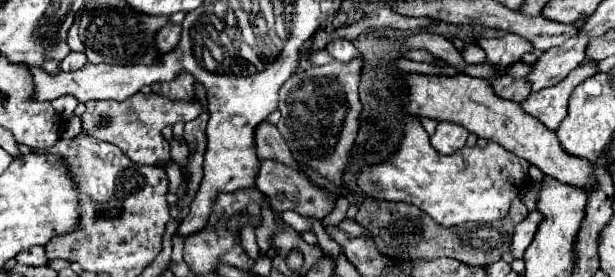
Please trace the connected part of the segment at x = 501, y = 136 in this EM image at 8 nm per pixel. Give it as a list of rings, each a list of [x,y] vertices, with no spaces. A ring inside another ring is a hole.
[[[465,73],[453,75],[453,77],[429,77],[429,75],[407,75],[407,105],[405,109],[415,117],[429,117],[435,121],[451,121],[467,131],[495,141],[503,145],[507,151],[527,159],[531,165],[539,167],[545,175],[555,177],[561,183],[579,187],[579,189],[593,189],[595,187],[595,175],[593,175],[593,163],[587,163],[587,159],[575,159],[575,155],[567,155],[563,151],[555,131],[549,131],[543,123],[539,123],[535,117],[527,115],[519,103],[505,101],[493,93],[493,87],[487,79],[477,79]]]

